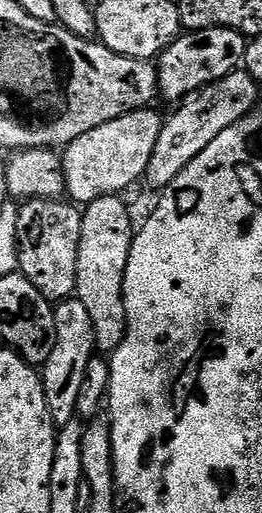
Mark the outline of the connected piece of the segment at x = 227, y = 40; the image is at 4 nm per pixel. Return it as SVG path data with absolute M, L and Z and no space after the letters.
M211 27L194 33L182 32L176 41L162 51L156 62L160 96L172 103L181 103L200 89L222 81L236 69L242 68L246 44L244 33L227 27Z

